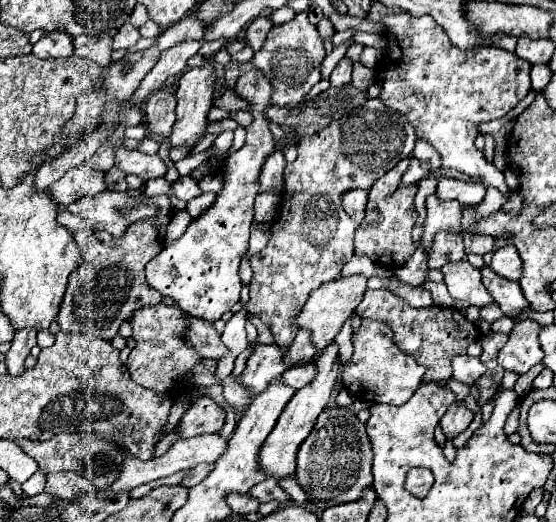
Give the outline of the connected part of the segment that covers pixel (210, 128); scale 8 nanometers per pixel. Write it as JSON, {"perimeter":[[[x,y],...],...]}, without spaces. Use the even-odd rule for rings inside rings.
{"perimeter":[[[231,118],[223,119],[217,122],[208,123],[205,135],[212,133],[221,133],[223,131],[234,131],[239,125]]]}

